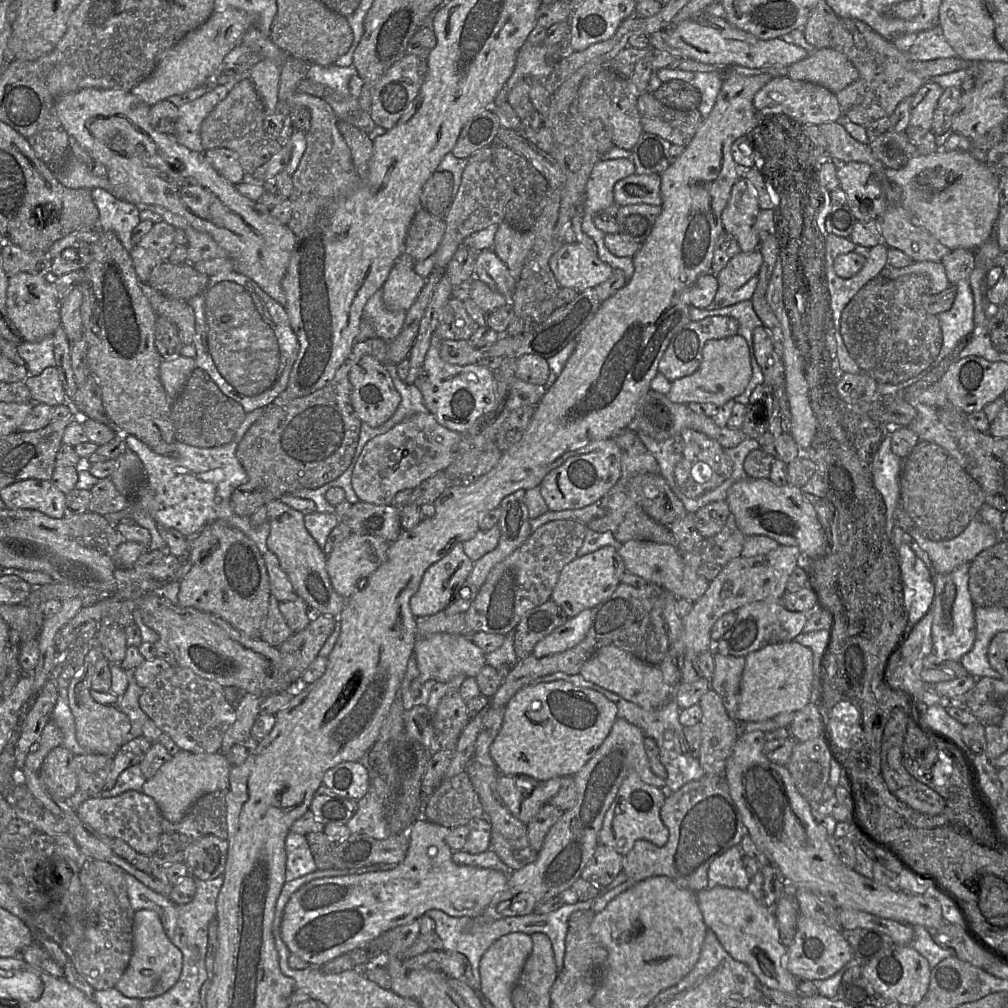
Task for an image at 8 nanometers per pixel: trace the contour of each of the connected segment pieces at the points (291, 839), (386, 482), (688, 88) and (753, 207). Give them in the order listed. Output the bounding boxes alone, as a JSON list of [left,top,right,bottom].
[[285,832,317,882],[351,413,461,505],[652,68,701,110],[722,176,760,252]]

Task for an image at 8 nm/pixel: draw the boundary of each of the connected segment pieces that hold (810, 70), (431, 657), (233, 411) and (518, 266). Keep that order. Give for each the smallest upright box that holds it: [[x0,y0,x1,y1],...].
[[788,48,859,93],[414,631,486,683],[172,367,245,448],[493,221,533,281]]

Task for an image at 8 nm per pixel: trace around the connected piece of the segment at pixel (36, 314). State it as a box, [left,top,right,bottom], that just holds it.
[7,272,61,342]

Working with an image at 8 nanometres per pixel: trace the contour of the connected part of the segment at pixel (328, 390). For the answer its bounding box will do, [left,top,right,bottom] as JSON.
[230,269,445,518]

